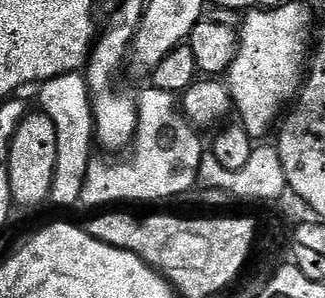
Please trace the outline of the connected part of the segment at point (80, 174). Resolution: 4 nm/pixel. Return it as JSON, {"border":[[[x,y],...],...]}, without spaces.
{"border":[[[81,72],[60,74],[39,84],[38,99],[45,114],[57,122],[57,171],[50,190],[51,204],[60,207],[77,206],[80,203],[84,177],[93,156],[94,114],[89,83]]]}

